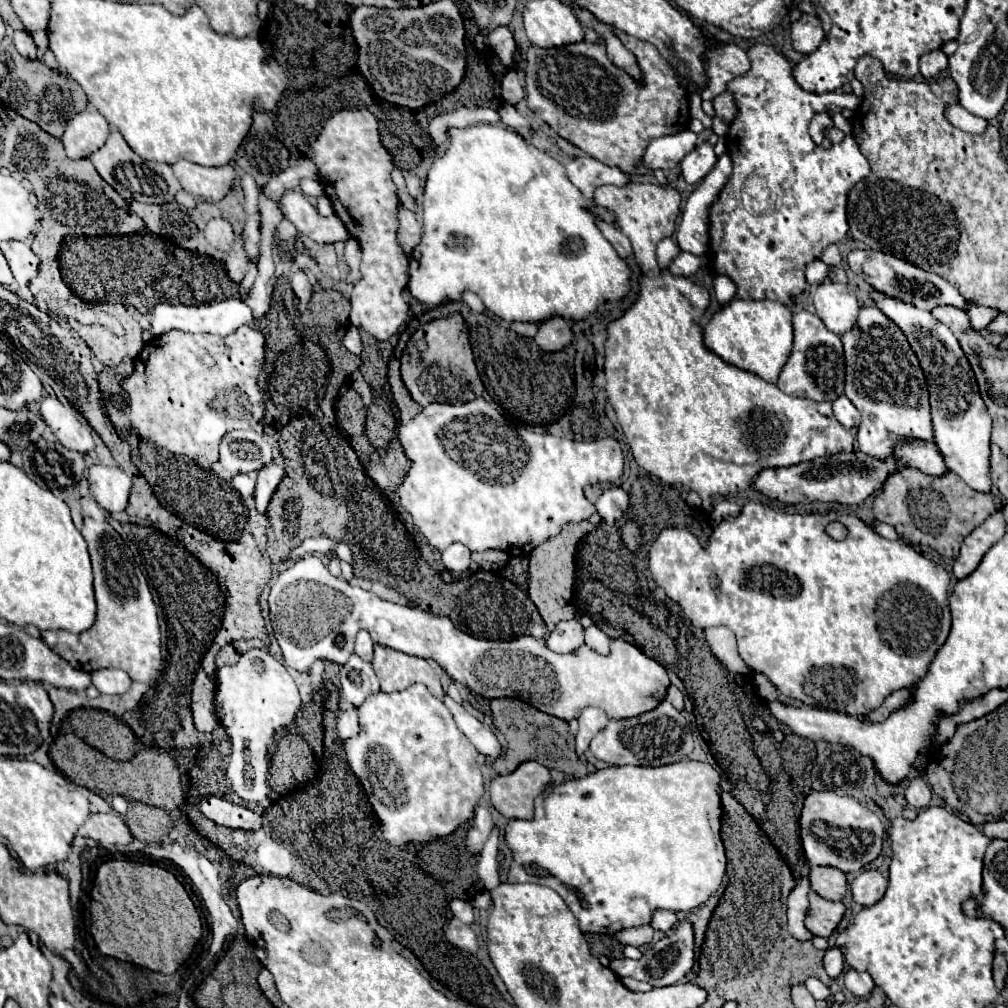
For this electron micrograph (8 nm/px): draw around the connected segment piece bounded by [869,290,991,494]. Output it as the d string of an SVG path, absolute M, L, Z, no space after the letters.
M871 290L869 298L889 320L893 320L901 328L901 332L905 334L907 342L911 344L913 352L919 358L931 394L935 442L945 458L947 468L957 476L961 476L973 490L989 494L991 492L991 478L989 478L991 418L979 396L973 370L963 350L959 348L957 338L951 334L951 330L945 324L935 320L927 310L919 310L913 304L901 302L899 298L887 296L885 292L879 290Z

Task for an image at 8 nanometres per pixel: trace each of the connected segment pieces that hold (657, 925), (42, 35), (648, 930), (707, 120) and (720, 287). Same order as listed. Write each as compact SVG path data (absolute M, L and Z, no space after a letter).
M655 910L653 912L653 920L651 920L651 926L655 930L661 930L661 932L669 932L673 926L677 926L679 918L675 912L671 910Z
M43 30L43 32L35 32L33 40L35 40L35 46L37 46L37 58L39 58L39 60L43 60L43 54L45 54L45 52L47 52L47 48L49 48L47 32L45 32L45 30Z
M643 926L643 928L629 928L629 930L623 930L617 934L617 940L623 944L623 946L643 946L643 944L649 944L651 938L653 938L653 928L651 926Z
M691 94L689 97L689 103L690 103L690 116L692 118L696 118L702 122L704 127L706 129L711 128L712 126L712 118L707 116L702 108L702 99L697 94Z
M727 274L715 276L715 294L721 304L727 304L735 296L735 292L737 292L737 284Z

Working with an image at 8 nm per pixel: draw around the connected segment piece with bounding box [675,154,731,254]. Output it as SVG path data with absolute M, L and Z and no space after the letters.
M725 154L717 160L713 170L689 196L681 224L677 228L677 244L683 252L705 254L709 250L709 210L717 202L719 192L731 176L731 158Z

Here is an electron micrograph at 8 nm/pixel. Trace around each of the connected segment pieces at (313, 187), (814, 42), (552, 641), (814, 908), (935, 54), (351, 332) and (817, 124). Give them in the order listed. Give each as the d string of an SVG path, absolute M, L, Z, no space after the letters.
M301 180L301 188L303 192L307 192L307 196L313 196L313 198L319 198L325 194L323 184L319 180Z
M801 14L801 18L791 24L791 42L793 48L801 54L811 54L823 42L825 32L821 28L821 20L813 14Z
M573 618L567 622L559 622L547 638L547 646L559 654L571 654L579 650L583 646L583 626L579 624L579 620Z
M811 892L809 910L807 910L807 916L805 916L805 928L813 936L829 938L831 932L841 922L843 912L845 912L843 902L831 902L831 900L825 900L819 894Z
M933 50L919 58L919 72L923 74L923 78L933 78L945 68L947 68L947 56L943 54L943 50Z
M351 326L351 328L347 330L343 344L345 344L345 348L347 348L349 352L353 352L353 354L361 354L361 338L359 338L359 332L357 332L355 326Z
M819 112L819 114L813 116L813 120L809 124L809 134L811 134L811 138L813 138L815 144L821 144L821 140L825 138L825 130L829 128L829 124L833 124L829 112Z

